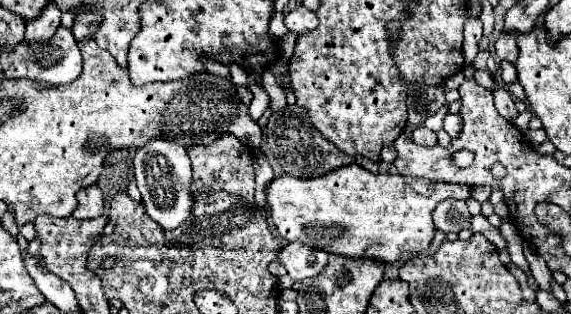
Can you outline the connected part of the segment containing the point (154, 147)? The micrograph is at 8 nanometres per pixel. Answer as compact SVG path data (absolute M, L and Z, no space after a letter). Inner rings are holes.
M149 140L141 148L137 148L137 154L133 158L133 170L149 218L159 222L165 230L181 226L187 214L191 214L193 206L193 198L189 192L191 162L187 158L185 148L175 140Z

